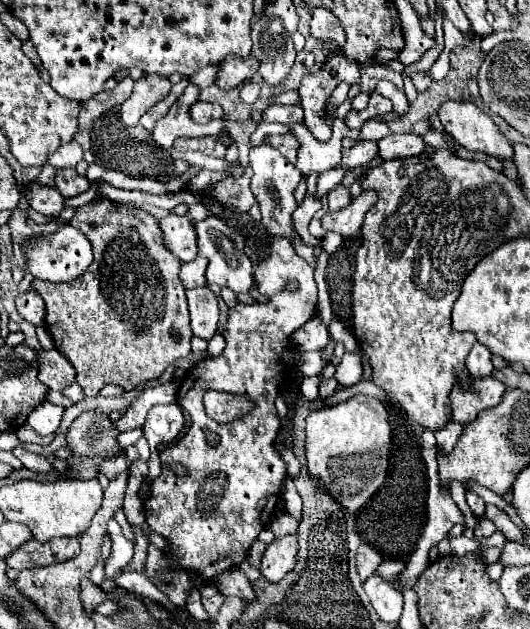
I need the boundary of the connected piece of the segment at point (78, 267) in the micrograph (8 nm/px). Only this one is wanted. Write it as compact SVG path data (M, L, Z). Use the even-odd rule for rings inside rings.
M64 225L58 233L46 235L46 237L30 237L26 243L22 243L22 253L26 259L26 271L34 279L54 281L54 283L66 283L82 275L90 263L92 263L92 245L86 239L86 235L70 225Z

